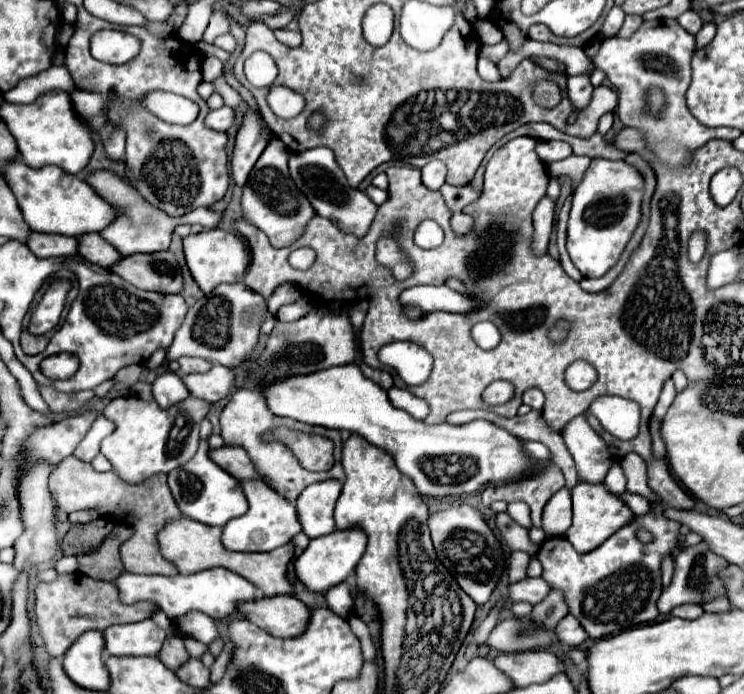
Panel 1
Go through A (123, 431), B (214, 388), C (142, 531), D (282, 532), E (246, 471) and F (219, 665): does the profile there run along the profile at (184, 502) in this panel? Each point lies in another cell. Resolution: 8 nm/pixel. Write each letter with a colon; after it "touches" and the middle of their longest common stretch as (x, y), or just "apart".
A: touches (188, 460)
B: apart
C: touches (173, 497)
D: touches (247, 504)
E: touches (221, 467)
F: apart

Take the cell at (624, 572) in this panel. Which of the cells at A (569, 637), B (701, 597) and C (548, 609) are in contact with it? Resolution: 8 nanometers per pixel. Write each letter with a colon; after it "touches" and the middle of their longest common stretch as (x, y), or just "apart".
A: touches (580, 624)
B: touches (658, 600)
C: touches (564, 597)

